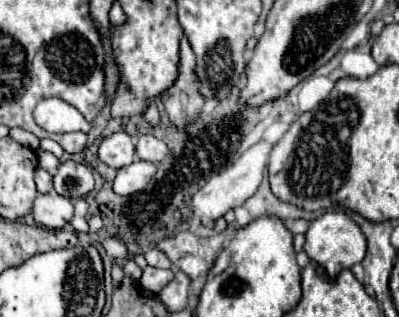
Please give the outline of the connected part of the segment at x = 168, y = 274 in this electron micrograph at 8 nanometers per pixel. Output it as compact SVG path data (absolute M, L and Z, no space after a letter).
M146 266L140 284L142 284L144 290L158 294L172 278L174 278L172 270L160 270L160 268L154 268L154 266Z

